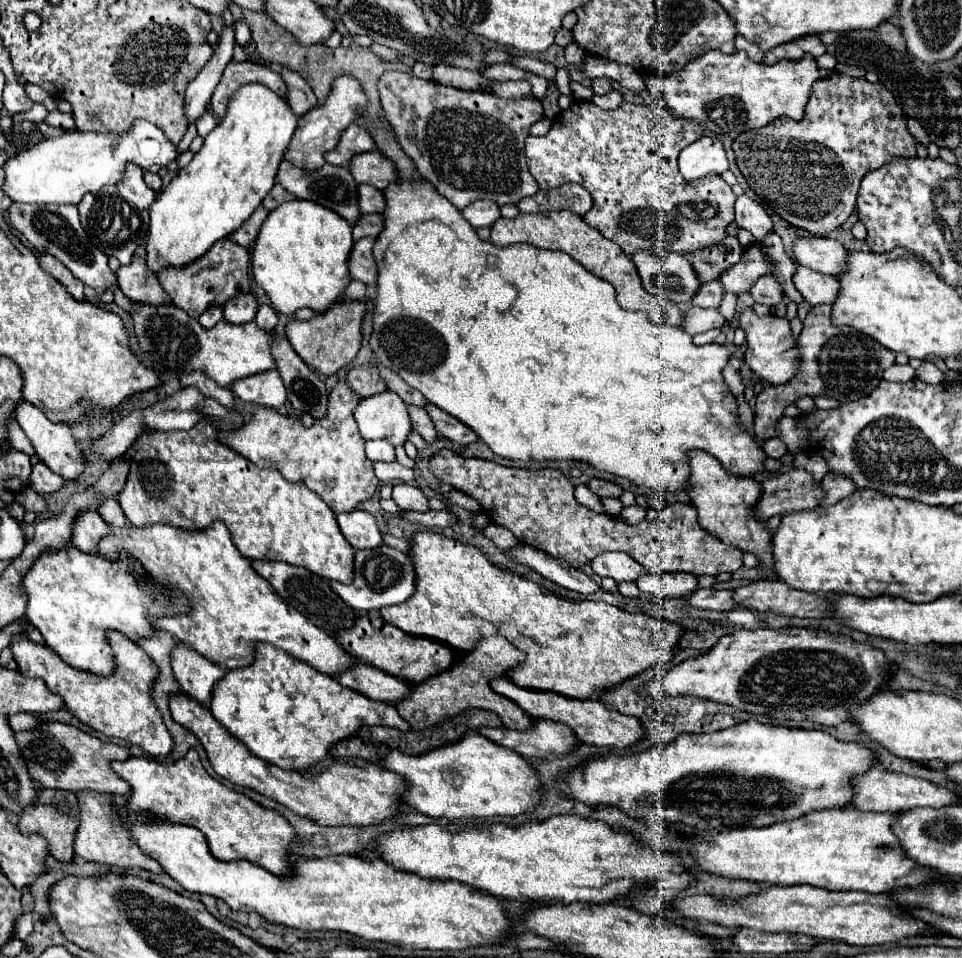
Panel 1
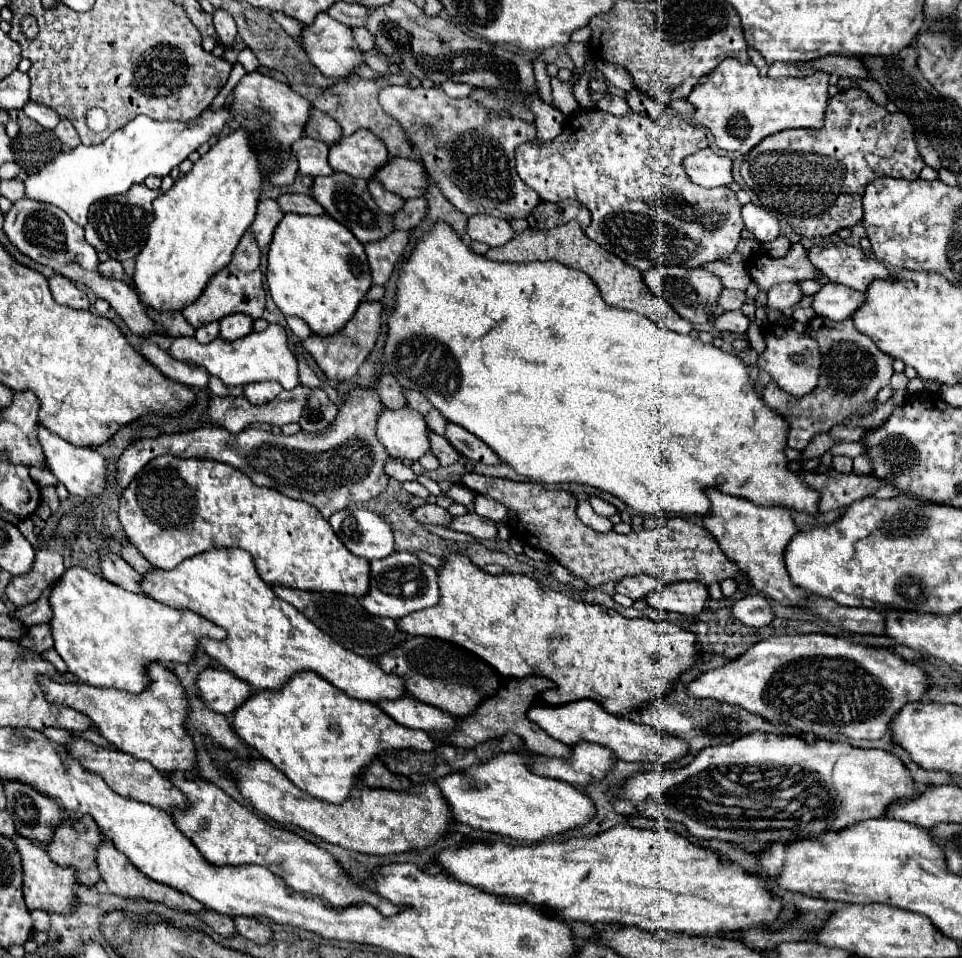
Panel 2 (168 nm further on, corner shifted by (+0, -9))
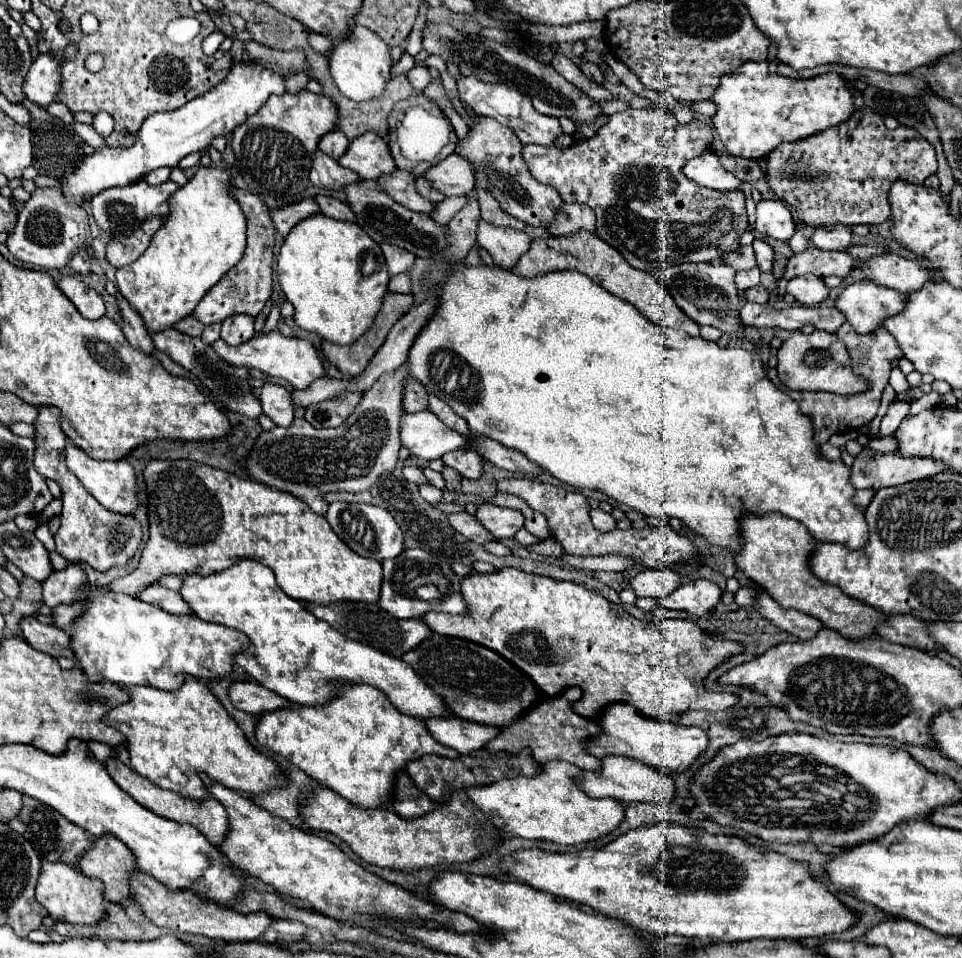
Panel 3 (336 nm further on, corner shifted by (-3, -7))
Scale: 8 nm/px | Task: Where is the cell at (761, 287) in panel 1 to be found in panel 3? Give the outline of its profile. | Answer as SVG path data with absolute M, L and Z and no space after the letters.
M802 275L802 277L794 277L788 281L786 287L788 293L794 295L794 299L804 305L804 307L812 307L818 305L822 301L828 299L830 289L826 287L824 279L818 275Z

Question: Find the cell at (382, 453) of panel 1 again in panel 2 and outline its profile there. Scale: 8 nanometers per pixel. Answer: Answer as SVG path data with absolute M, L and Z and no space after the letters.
M389 457L389 459L385 461L383 469L385 469L385 473L387 473L391 479L397 479L397 481L415 481L415 477L417 477L409 467L405 467L405 465L403 465L399 459L395 459L395 457Z

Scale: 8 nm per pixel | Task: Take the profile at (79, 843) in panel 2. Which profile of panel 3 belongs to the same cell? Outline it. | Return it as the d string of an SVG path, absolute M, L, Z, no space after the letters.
M102 835L92 843L92 849L80 859L80 871L96 877L106 885L106 899L120 905L122 899L132 897L130 877L138 871L134 853L116 837Z

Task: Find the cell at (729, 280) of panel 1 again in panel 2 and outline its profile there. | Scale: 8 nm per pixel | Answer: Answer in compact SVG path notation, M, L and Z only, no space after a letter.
M801 243L791 245L785 257L769 257L767 253L759 253L753 257L749 265L751 281L759 287L759 291L767 291L777 283L785 281L803 281L815 277L815 267L811 267L807 259L807 251Z

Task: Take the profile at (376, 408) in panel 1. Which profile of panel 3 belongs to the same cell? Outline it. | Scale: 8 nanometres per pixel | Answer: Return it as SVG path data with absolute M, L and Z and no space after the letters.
M432 411L406 413L402 417L400 431L402 445L410 449L410 455L432 461L450 451L468 451L472 441L468 435L460 435L448 425L444 425Z

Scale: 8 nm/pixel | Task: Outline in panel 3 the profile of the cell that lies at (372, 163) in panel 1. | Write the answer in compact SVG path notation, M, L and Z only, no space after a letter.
M458 153L442 159L438 165L434 165L434 169L428 169L424 177L428 177L430 183L448 197L470 195L476 185L474 165L470 165L470 161Z

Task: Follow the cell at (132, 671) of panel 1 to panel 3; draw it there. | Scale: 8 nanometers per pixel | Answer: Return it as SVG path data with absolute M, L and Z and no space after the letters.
M186 677L182 689L174 693L150 687L124 687L124 691L130 695L130 701L108 711L104 723L126 735L132 769L158 787L202 803L208 799L208 791L200 773L230 789L254 795L284 785L284 773L278 763L248 743L238 723L204 681Z

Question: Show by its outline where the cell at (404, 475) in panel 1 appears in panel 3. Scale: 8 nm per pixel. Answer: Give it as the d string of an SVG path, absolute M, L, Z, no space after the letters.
M420 485L420 495L428 501L428 503L440 503L442 501L442 491L432 487L432 485Z

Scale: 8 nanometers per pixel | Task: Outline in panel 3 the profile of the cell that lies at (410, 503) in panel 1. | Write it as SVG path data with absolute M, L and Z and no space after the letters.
M450 513L448 515L450 525L462 533L466 539L476 541L476 543L488 543L488 541L496 541L496 537L476 519L476 515L468 515L468 513Z

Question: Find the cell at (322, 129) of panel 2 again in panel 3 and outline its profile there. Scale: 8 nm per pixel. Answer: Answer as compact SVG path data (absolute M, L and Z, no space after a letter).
M334 129L334 131L330 131L330 133L326 133L322 139L320 139L320 145L318 145L318 149L322 151L322 153L326 153L326 155L330 155L334 161L338 161L344 153L346 153L346 149L348 149L348 139L346 139L346 135L342 133L342 131L338 131L338 129Z

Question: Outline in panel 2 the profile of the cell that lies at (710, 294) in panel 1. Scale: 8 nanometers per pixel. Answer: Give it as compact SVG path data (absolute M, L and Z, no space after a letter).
M723 289L719 293L717 307L721 307L723 311L737 311L737 309L741 309L743 301L745 301L745 293L743 291L727 291L727 289Z

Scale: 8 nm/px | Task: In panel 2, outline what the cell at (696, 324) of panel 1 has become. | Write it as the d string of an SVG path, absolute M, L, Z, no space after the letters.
M741 311L721 313L711 317L711 327L719 333L745 333L749 327L749 319Z

